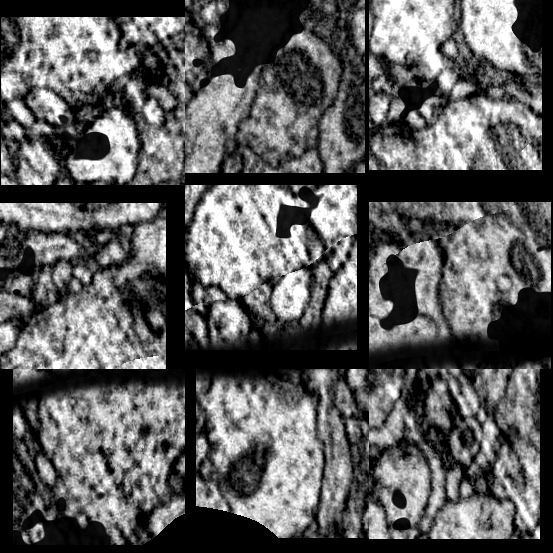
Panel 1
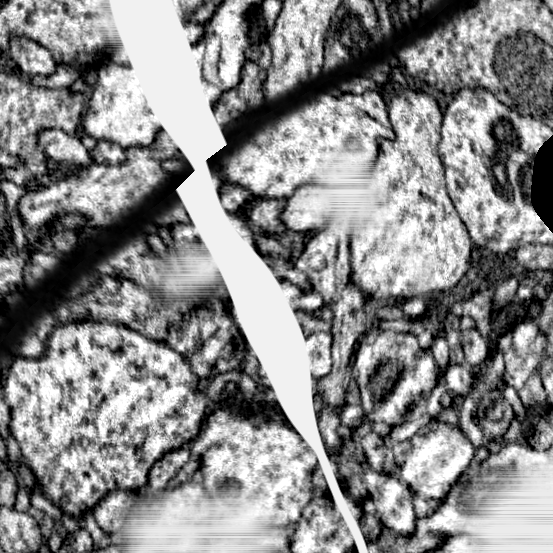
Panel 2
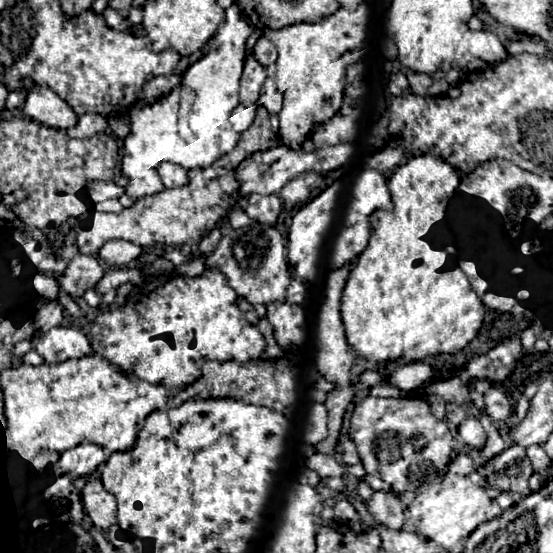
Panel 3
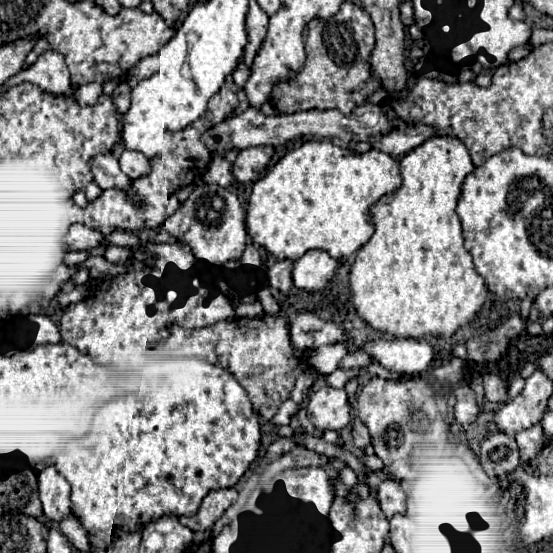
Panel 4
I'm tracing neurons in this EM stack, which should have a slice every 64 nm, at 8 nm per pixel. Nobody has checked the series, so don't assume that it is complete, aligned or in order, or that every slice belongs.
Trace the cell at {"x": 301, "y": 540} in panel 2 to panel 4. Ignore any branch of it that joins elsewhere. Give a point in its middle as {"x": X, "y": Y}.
{"x": 359, "y": 525}

